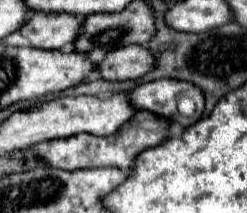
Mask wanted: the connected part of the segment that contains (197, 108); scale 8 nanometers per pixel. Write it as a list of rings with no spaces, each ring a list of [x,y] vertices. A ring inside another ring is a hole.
[[[153,80],[153,82],[143,82],[139,86],[135,86],[133,90],[127,92],[129,96],[129,104],[135,106],[135,110],[151,110],[159,116],[167,116],[175,122],[179,122],[181,126],[191,126],[195,124],[205,108],[205,98],[203,92],[199,88],[195,88],[191,82],[183,82],[183,80]],[[183,98],[189,98],[191,102],[191,110],[189,116],[181,114],[179,110],[179,102]]]

